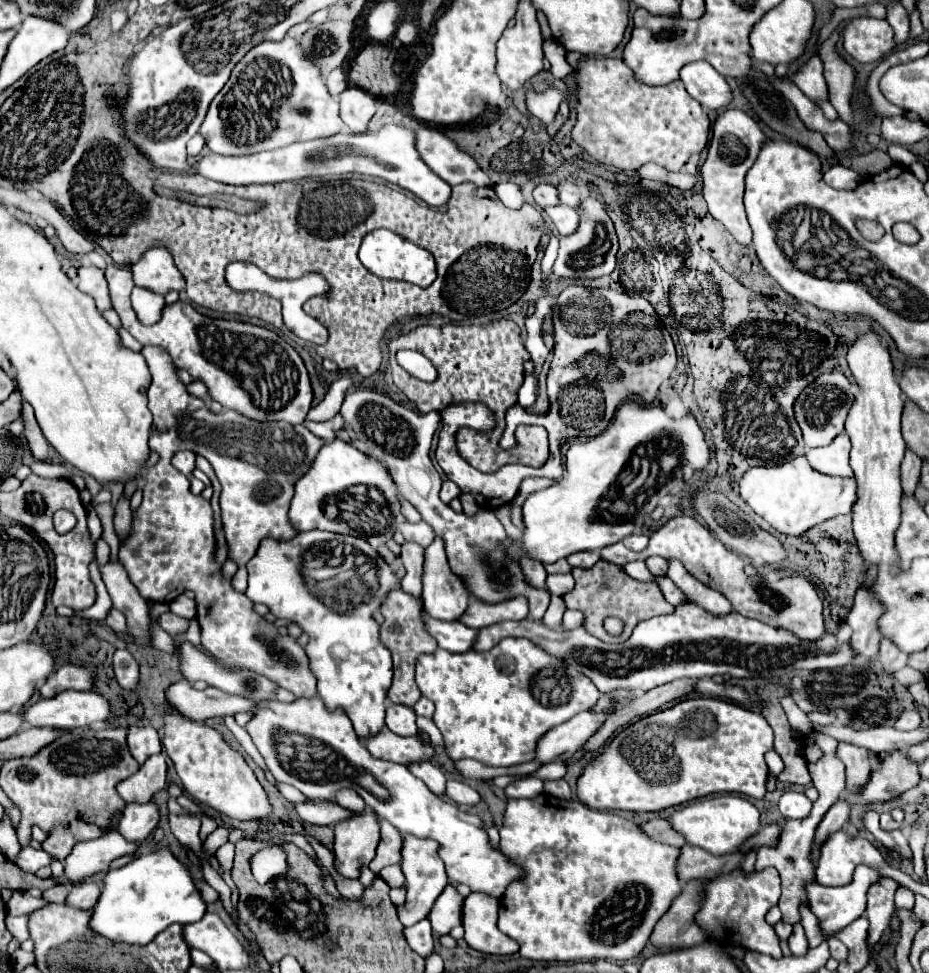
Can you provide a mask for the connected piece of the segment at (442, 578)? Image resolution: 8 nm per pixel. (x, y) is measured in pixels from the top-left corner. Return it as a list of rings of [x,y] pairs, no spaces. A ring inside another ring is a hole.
[[[441,539],[425,549],[423,565],[423,607],[441,621],[455,621],[469,605],[469,591],[451,571]]]

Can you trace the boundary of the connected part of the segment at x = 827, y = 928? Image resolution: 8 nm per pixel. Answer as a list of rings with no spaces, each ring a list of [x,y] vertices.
[[[859,865],[855,869],[855,877],[853,877],[853,881],[849,885],[843,885],[843,887],[823,887],[823,885],[815,883],[815,885],[807,887],[811,911],[817,915],[819,927],[821,927],[825,939],[829,939],[835,931],[841,931],[843,927],[847,927],[849,923],[853,923],[857,917],[863,915],[863,911],[867,907],[867,891],[879,879],[881,879],[881,873],[875,867]]]

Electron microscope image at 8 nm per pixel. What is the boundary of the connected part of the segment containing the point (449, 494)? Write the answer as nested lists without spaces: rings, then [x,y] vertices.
[[[443,479],[443,487],[441,487],[441,501],[443,503],[451,503],[451,499],[459,497],[461,489],[457,485],[453,485],[449,479]]]

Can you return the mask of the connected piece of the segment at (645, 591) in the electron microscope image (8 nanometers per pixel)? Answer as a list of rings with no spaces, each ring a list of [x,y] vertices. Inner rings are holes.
[[[601,559],[591,569],[574,568],[573,577],[575,577],[575,587],[573,587],[573,591],[569,591],[563,597],[563,601],[565,601],[567,609],[583,611],[585,613],[585,629],[605,643],[623,643],[625,639],[629,639],[633,627],[639,621],[645,621],[645,619],[651,619],[655,615],[665,615],[665,613],[673,611],[673,605],[665,601],[665,597],[661,595],[661,589],[655,583],[637,581],[609,561]],[[607,617],[621,619],[625,623],[625,631],[617,637],[609,635],[603,629],[603,621]]]

